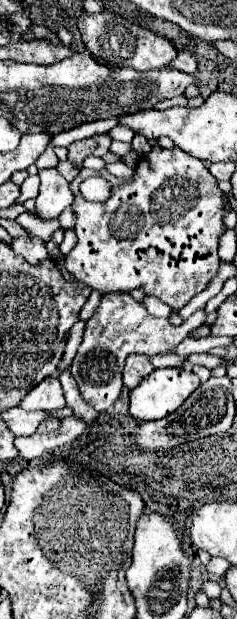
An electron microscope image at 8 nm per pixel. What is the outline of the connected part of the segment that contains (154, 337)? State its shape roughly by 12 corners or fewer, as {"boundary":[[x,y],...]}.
{"boundary":[[103,294],[71,374],[97,412],[113,406],[130,354],[169,352],[205,322],[151,316]]}

